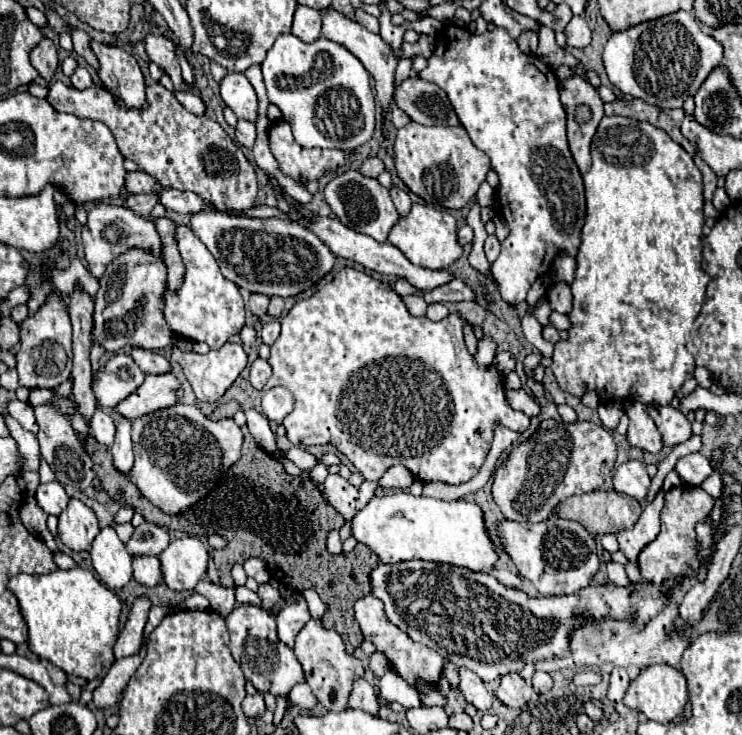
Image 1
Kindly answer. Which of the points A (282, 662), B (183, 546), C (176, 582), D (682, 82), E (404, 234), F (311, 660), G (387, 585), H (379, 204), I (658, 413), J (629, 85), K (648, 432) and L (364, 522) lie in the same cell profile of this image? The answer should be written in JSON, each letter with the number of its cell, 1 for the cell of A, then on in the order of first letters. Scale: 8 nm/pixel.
{"A":1,"B":2,"C":2,"D":3,"E":4,"F":5,"G":6,"H":7,"I":8,"J":3,"K":9,"L":10}

